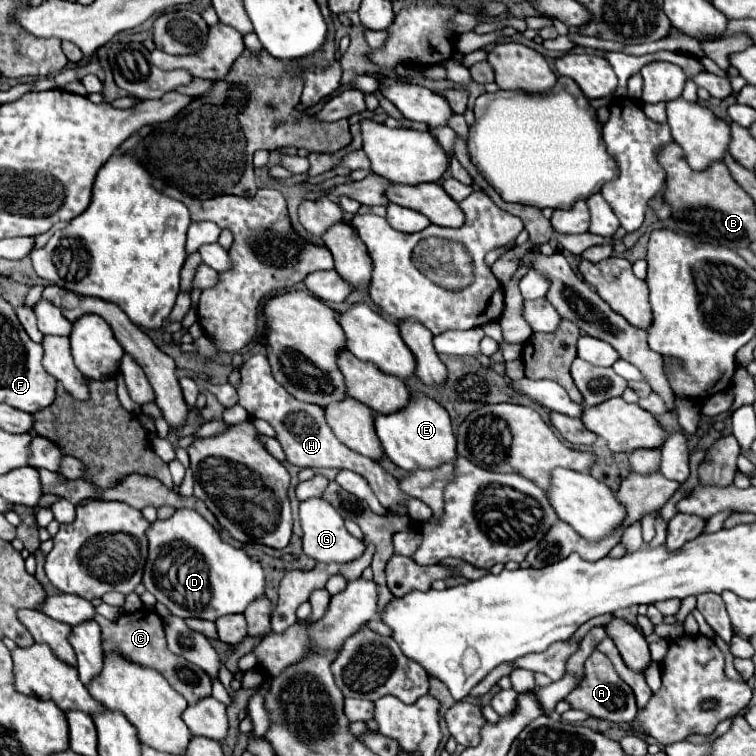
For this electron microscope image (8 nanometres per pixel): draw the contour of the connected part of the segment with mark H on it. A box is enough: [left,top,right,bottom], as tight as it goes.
[237,354,432,522]

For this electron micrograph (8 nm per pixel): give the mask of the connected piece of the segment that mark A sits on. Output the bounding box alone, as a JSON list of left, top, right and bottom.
[565,650,637,722]

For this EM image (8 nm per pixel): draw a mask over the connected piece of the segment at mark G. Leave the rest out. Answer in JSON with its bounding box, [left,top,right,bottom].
[299,498,365,562]

